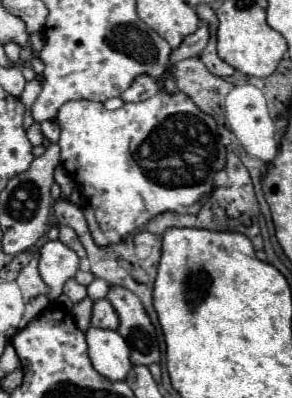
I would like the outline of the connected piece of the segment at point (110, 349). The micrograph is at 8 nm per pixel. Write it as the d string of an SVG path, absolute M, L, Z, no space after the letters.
M90 326L86 330L88 356L92 366L110 380L124 380L132 368L130 350L126 350L126 340L116 330L102 330Z

